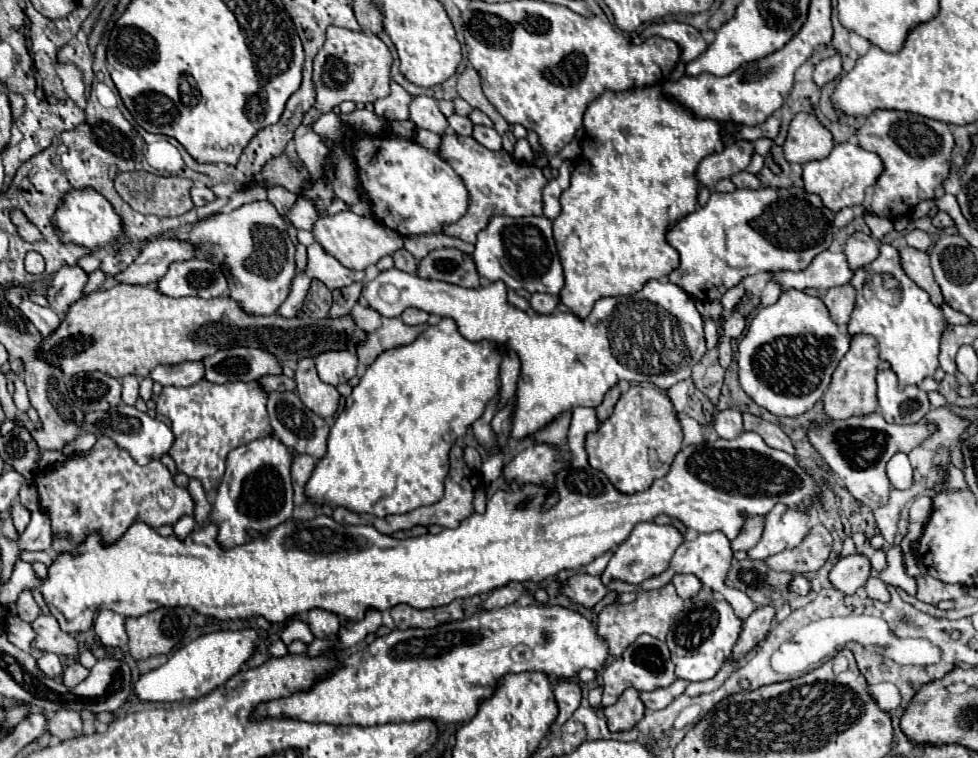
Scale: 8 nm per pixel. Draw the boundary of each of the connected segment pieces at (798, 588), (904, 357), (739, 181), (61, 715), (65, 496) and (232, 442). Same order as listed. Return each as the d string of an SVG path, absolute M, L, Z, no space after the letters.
M793 576L789 582L789 590L795 594L807 594L809 592L809 582L805 576Z
M889 244L879 246L879 256L867 266L867 272L871 274L891 274L897 279L901 288L901 300L897 306L889 306L879 300L865 300L861 290L865 284L863 280L853 280L853 286L857 290L857 302L855 302L855 314L851 314L849 320L849 334L871 334L879 342L879 354L881 360L887 360L893 368L893 372L899 376L899 386L909 384L921 384L923 378L933 376L939 368L939 340L941 332L947 326L943 320L943 312L939 306L935 306L925 290L921 290L911 278L905 276L901 266L901 260L897 248Z
M739 172L731 178L731 182L737 186L737 188L759 188L761 182L755 174L749 174L749 172Z
M57 710L49 722L49 732L61 740L67 740L67 738L75 738L75 736L81 736L83 734L83 722L81 722L81 716L79 712L75 710Z
M107 436L97 438L97 444L83 456L71 456L55 470L37 472L33 482L39 494L39 508L47 510L51 518L53 536L67 534L73 544L83 542L83 538L87 538L87 534L91 532L99 532L103 544L111 544L117 542L135 522L145 522L151 528L175 524L181 516L193 516L193 506L195 506L189 492L173 482L171 472L159 460L151 460L149 464L139 466L125 450L119 450L113 444L113 440Z
M203 380L187 388L163 388L157 398L157 414L171 420L175 442L169 456L175 460L177 470L189 478L197 478L207 494L215 492L223 478L227 454L251 440L273 434L265 402L267 392L259 382L231 382L219 386Z

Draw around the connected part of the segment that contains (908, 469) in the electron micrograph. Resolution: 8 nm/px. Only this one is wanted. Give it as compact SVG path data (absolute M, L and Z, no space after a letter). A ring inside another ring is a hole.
M899 452L887 462L887 476L889 476L889 482L891 482L893 488L899 488L899 490L911 488L911 484L913 484L913 466L911 466L907 454Z

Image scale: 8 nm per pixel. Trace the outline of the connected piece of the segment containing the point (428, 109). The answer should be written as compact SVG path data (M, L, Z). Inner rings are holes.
M429 96L413 98L409 106L409 114L411 114L411 120L417 124L417 128L425 128L435 134L443 134L449 128L447 118L441 114L435 98L429 98Z

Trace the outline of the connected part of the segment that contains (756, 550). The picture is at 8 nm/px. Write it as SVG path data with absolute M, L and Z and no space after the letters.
M777 504L765 518L761 540L747 550L747 556L751 560L765 560L787 548L795 548L809 532L807 520L809 512L799 512L785 504Z

